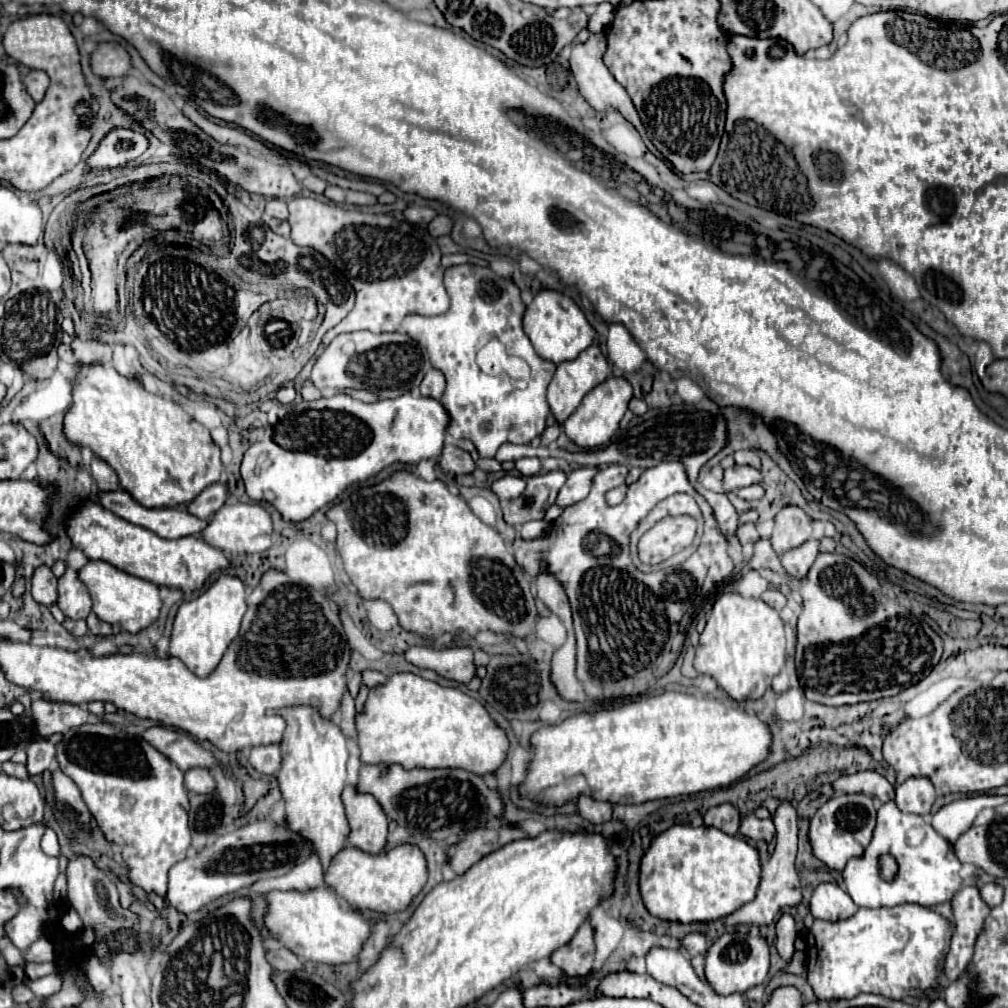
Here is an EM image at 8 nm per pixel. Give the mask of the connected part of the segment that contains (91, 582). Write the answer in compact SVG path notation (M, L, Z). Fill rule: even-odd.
M89 560L87 566L83 566L79 570L79 578L81 578L81 582L85 582L85 586L91 592L93 612L103 622L109 622L111 626L117 626L125 632L137 634L159 618L163 602L159 596L159 588L153 582L147 582L143 578L117 570L115 566L111 566L107 562L93 562L93 560Z

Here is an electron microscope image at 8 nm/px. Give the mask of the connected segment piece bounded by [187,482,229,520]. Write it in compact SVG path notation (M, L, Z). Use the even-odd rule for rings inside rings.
M217 482L213 486L205 488L195 500L191 500L187 504L187 512L201 520L207 520L215 510L219 510L227 502L227 498L229 498L227 488L221 482Z

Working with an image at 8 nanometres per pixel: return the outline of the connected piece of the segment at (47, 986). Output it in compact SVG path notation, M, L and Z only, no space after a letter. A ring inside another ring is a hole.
M53 972L53 974L49 974L45 978L39 978L39 980L33 980L33 982L29 978L25 978L25 984L33 990L35 996L45 998L45 996L55 994L61 988L61 974L59 972Z

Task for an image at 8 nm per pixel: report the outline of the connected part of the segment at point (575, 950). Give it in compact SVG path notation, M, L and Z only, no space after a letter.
M587 918L577 930L577 934L571 938L571 942L551 954L551 962L569 976L587 976L593 968L593 956L593 928Z

